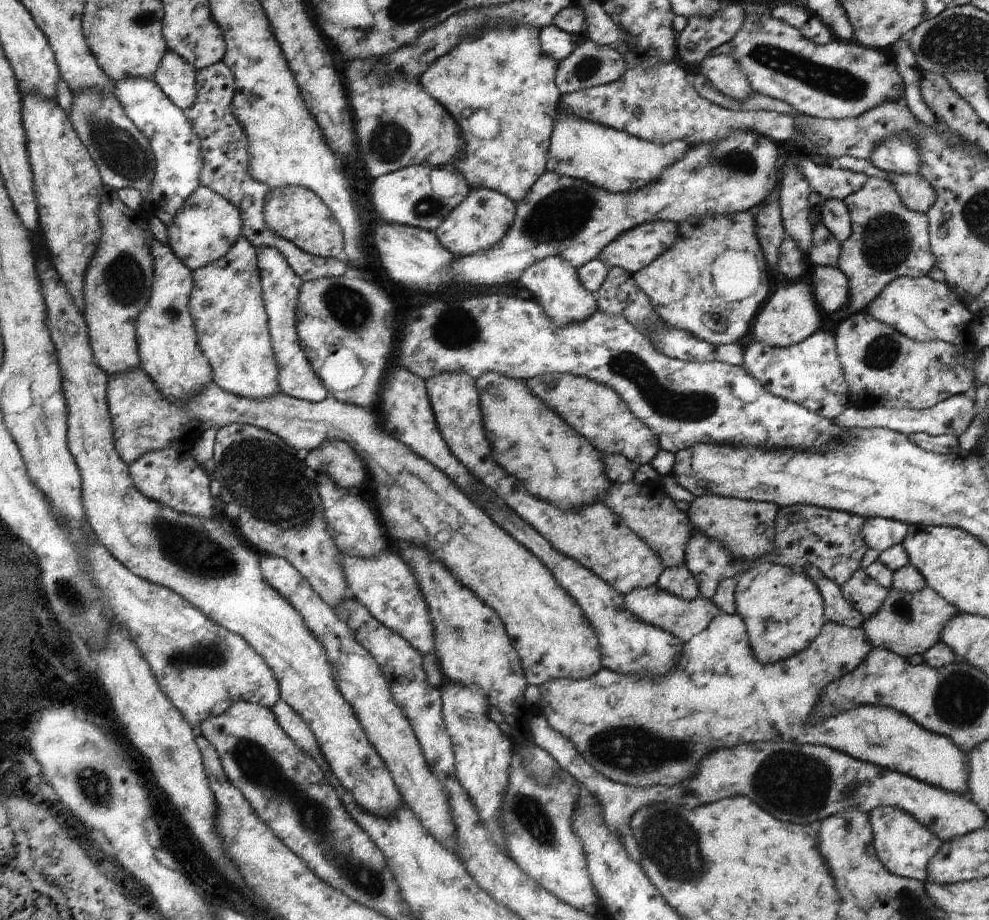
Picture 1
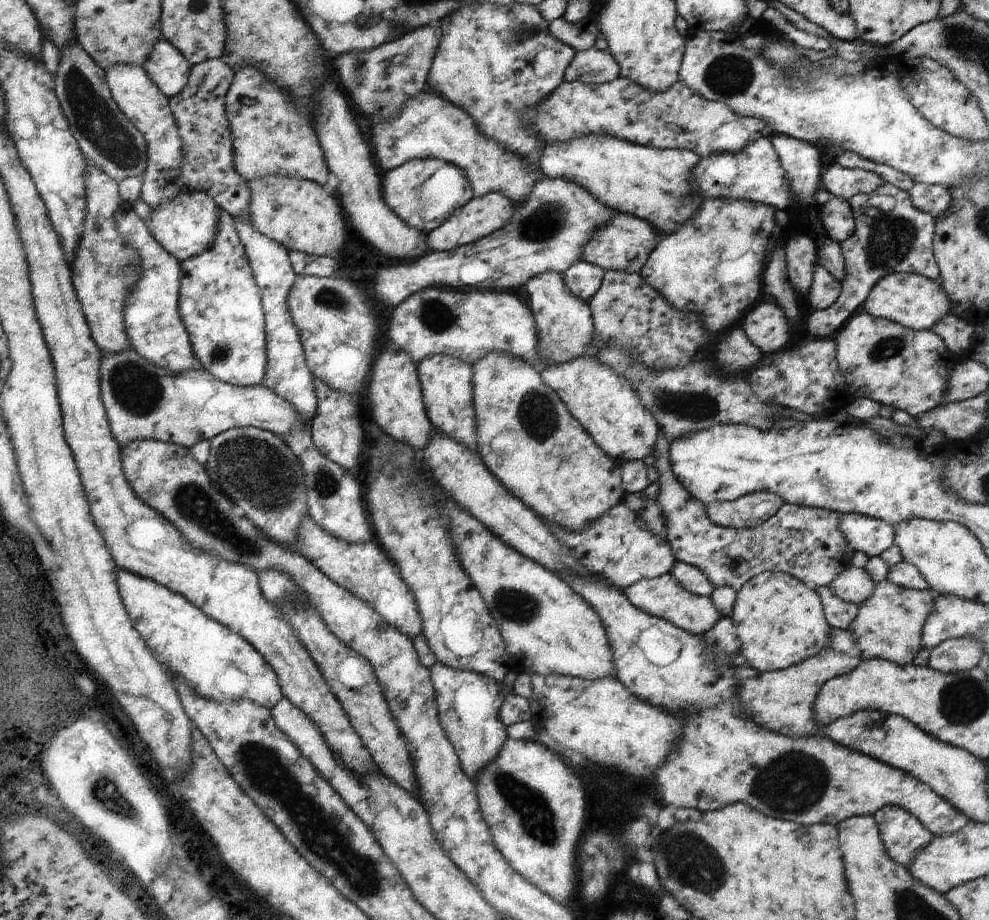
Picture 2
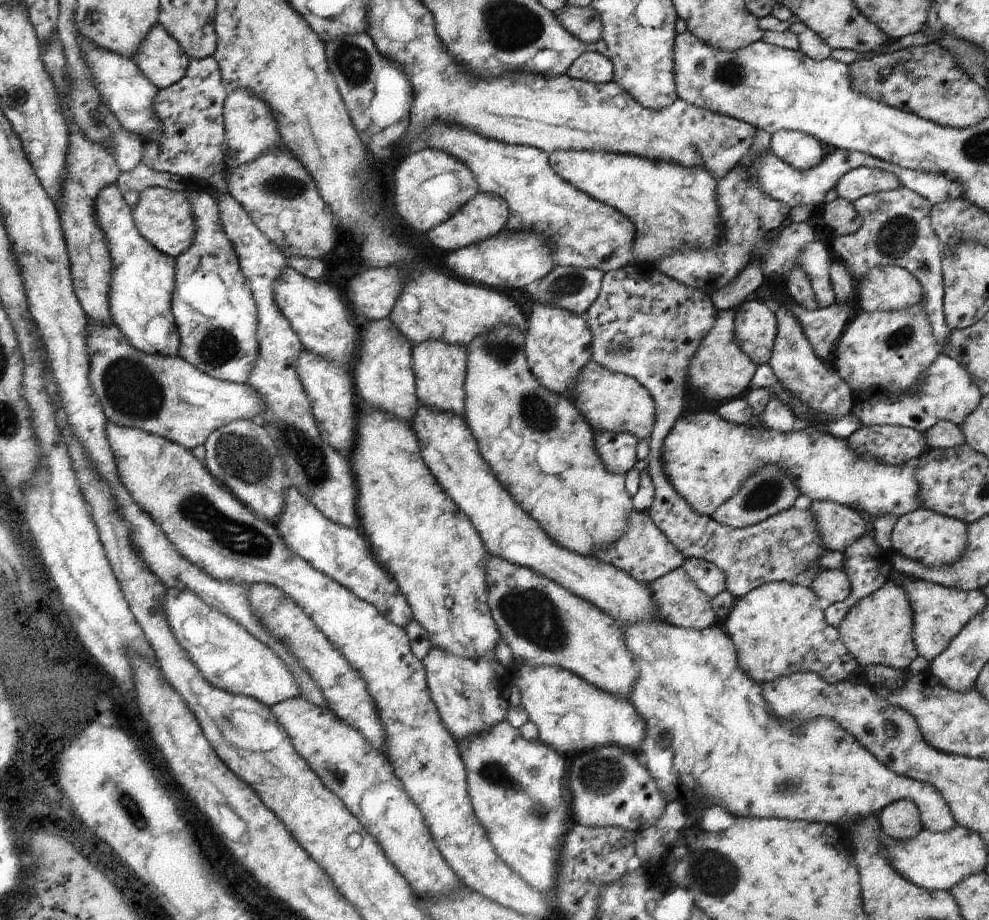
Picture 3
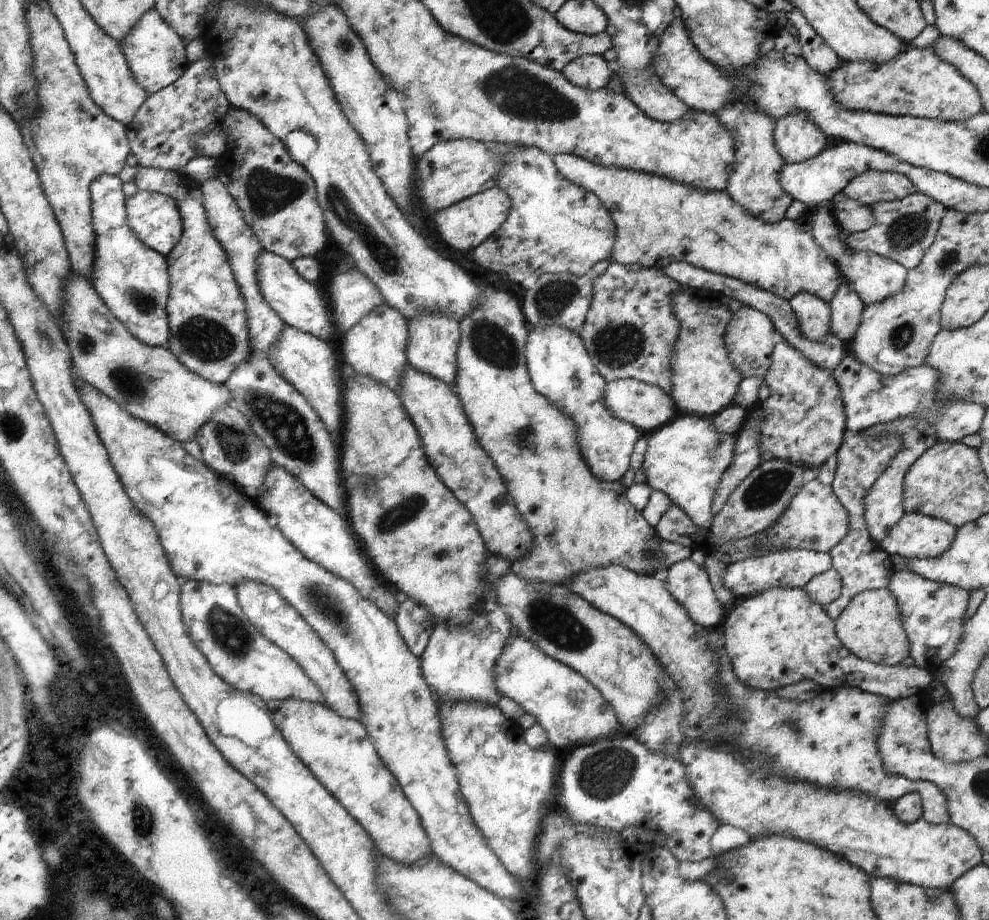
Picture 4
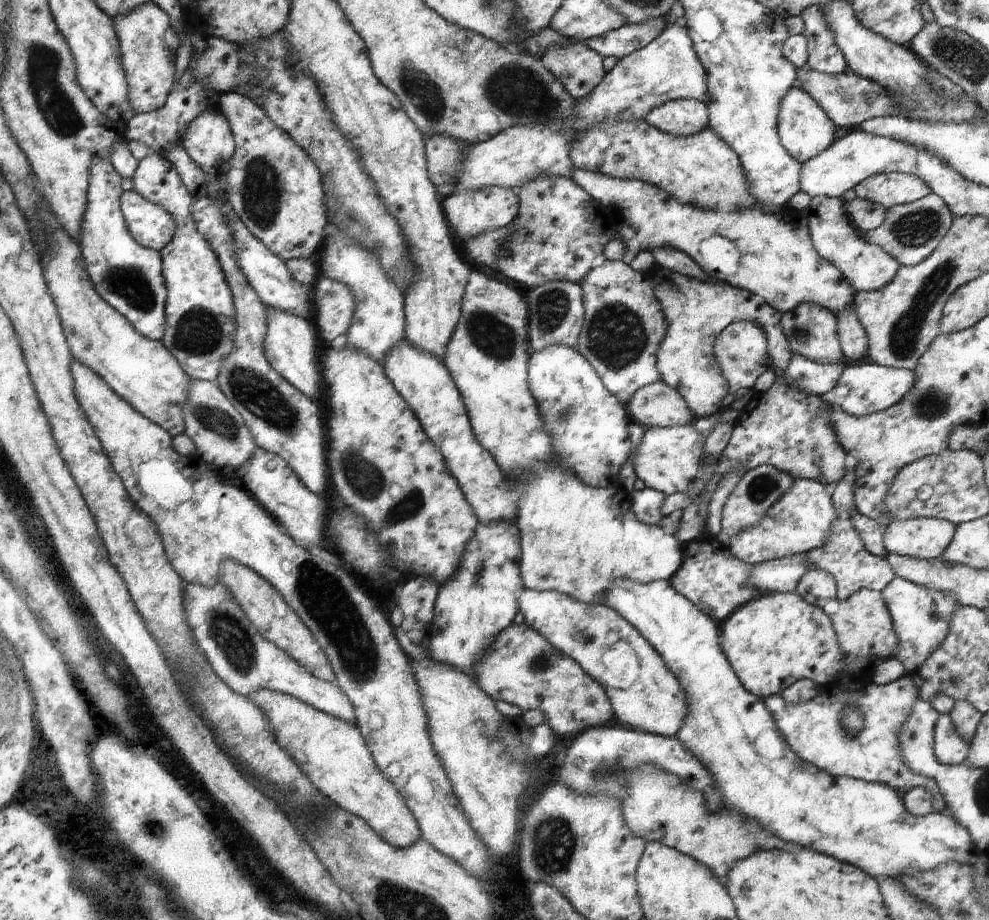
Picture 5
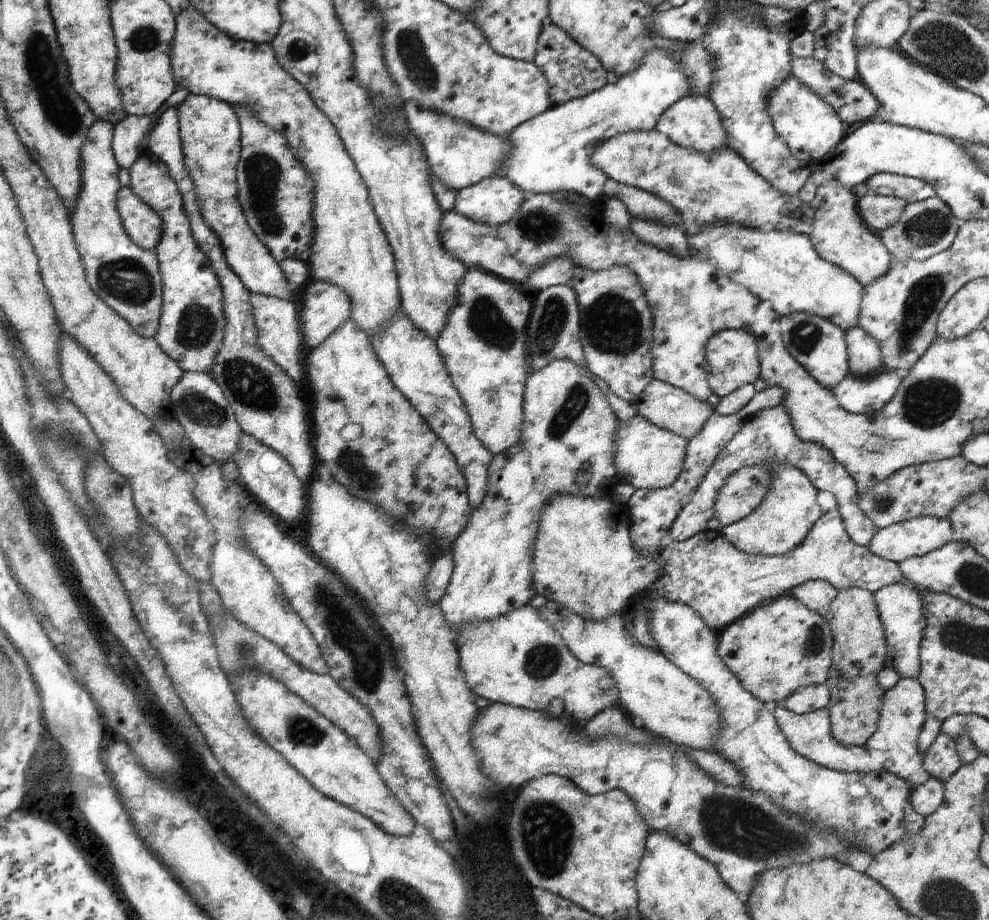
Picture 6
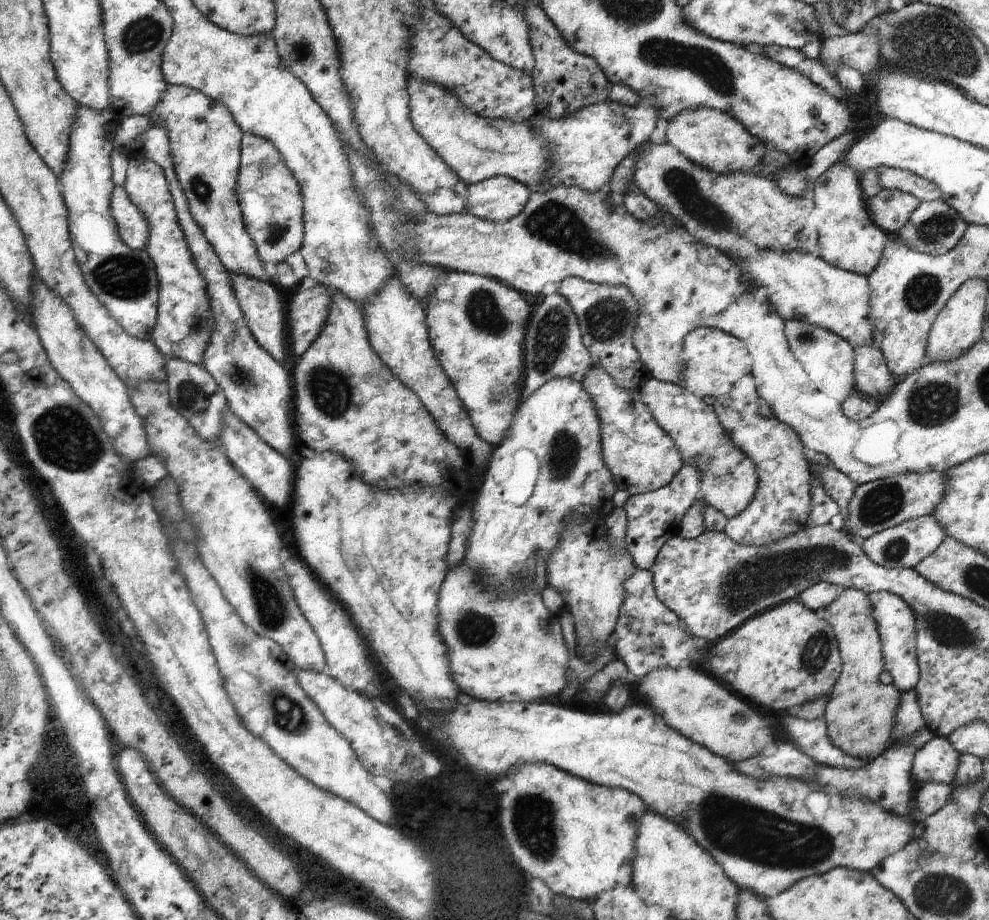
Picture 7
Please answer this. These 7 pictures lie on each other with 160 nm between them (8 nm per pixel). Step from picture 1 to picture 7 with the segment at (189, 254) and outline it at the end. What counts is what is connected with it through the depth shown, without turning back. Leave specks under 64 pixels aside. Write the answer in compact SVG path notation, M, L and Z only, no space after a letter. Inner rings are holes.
M114 186L111 189L108 203L120 240L131 250L144 251L148 235L147 223L144 216L127 198L123 187Z

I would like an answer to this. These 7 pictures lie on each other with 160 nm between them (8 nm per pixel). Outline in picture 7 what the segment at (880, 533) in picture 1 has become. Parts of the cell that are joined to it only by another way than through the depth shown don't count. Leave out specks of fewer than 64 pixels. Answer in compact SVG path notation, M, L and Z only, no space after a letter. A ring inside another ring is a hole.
M751 375L738 378L723 396L719 395L712 407L731 443L751 459L757 475L757 490L752 501L739 514L727 519L723 532L735 544L768 545L806 526L810 511L809 481L813 474L804 455L804 446L790 426L775 417L763 417L757 411L758 394Z

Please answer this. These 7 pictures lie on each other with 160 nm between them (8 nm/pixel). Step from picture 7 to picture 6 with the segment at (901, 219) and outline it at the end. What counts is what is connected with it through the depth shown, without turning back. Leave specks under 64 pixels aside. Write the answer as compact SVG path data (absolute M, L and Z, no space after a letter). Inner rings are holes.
M871 192L856 199L859 218L875 233L895 224L906 204L902 198L881 196Z

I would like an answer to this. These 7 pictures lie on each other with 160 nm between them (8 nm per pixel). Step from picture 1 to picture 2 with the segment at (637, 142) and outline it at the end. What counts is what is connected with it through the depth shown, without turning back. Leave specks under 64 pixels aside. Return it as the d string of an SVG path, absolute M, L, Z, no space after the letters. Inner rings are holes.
M581 134L569 142L549 142L540 152L538 166L546 178L563 178L586 189L612 212L626 213L651 224L660 238L687 222L703 198L691 186L691 168L699 160L686 149L655 149L609 134Z

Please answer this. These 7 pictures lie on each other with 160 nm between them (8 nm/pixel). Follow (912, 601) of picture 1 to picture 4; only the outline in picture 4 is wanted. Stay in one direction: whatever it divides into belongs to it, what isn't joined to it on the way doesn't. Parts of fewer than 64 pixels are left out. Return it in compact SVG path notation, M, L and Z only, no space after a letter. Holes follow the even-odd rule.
M886 588L865 590L851 597L834 620L834 633L841 646L864 661L893 666L908 656L909 641L903 632L902 619L895 599Z

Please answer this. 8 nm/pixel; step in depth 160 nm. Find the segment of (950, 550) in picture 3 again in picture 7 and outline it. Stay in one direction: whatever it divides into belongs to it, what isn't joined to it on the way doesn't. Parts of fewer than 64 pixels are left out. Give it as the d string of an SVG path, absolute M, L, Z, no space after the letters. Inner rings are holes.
M925 515L900 522L891 528L876 532L866 539L858 538L855 543L862 547L871 562L886 569L913 569L914 566L930 555L945 538L943 529L931 516Z

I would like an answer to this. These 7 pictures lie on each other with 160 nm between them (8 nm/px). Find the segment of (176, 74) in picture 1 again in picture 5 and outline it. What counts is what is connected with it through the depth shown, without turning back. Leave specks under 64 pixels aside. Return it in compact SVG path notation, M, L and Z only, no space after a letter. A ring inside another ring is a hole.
M149 2L135 6L127 14L119 14L112 22L118 41L121 68L127 82L127 102L136 114L146 114L163 106L171 86L175 84L177 34L169 18L159 6Z

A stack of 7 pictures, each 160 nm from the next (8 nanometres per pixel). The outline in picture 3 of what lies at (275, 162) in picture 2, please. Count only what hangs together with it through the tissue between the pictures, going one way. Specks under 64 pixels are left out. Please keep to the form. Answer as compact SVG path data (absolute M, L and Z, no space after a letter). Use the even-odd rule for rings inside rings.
M237 88L226 94L222 107L222 118L225 146L227 146L223 154L223 163L227 169L253 162L255 158L259 158L259 154L267 154L267 150L271 152L281 150L287 156L295 158L277 131L277 122L271 114L270 106L267 106L263 100L259 100L259 96L249 94L249 90Z

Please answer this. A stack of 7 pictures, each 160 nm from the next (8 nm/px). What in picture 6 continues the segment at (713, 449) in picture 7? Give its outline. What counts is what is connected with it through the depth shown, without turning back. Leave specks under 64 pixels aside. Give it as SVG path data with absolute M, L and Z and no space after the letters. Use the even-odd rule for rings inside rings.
M653 378L647 386L644 386L643 392L639 394L635 402L632 402L632 405L636 414L645 418L653 426L665 429L687 440L693 438L701 430L702 424L714 412L712 406L706 401L699 400L684 390ZM763 464L743 467L730 474L716 494L714 511L724 527L751 514L762 502L772 474Z

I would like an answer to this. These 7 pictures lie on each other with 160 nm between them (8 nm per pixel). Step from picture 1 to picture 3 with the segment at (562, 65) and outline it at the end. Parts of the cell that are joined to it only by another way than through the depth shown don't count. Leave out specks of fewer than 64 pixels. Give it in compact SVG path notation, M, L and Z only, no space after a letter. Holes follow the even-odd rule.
M586 51L579 54L565 75L568 78L592 84L604 84L613 80L611 62L596 51Z

